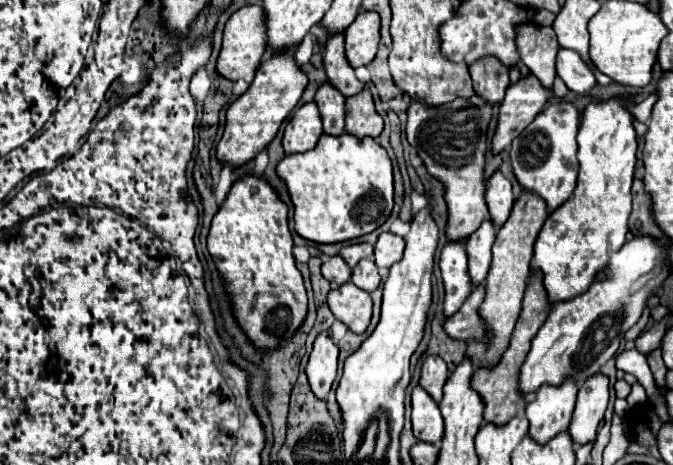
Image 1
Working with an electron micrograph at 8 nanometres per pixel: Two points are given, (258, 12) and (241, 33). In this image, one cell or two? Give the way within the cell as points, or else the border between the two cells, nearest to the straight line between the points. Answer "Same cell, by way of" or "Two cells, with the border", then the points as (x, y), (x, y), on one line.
Same cell, by way of (251, 25)

